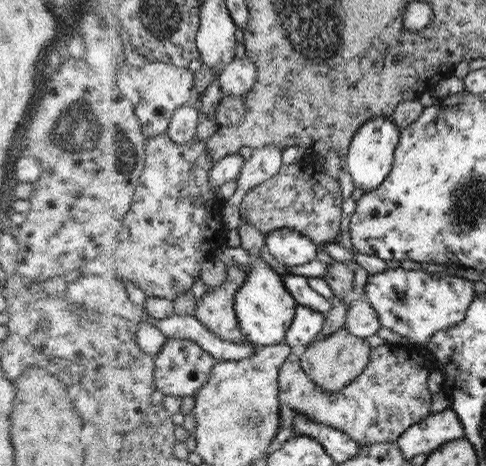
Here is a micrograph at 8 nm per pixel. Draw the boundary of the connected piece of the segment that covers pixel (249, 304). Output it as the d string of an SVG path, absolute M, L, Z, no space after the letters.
M242 218L238 232L242 239L241 246L254 256L254 264L248 269L247 279L236 296L236 307L243 332L248 340L252 340L258 346L287 343L289 329L301 304L286 287L284 276L261 258L261 250L267 244L267 236L245 218Z

